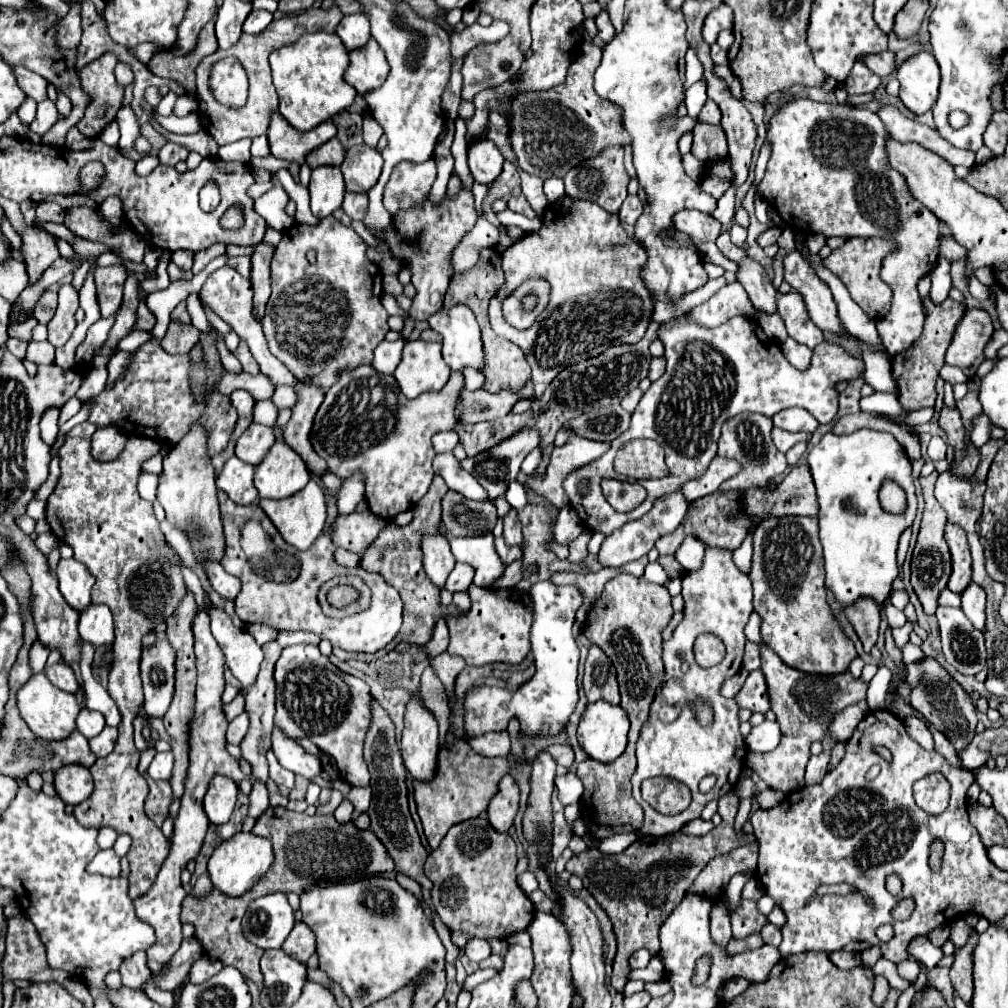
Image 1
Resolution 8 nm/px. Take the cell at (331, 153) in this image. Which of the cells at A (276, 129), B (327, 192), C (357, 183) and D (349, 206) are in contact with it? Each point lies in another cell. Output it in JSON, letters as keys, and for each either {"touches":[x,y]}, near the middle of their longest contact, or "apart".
{"A":{"touches":[317,148]},"B":{"touches":[326,165]},"C":{"touches":[343,158]},"D":"apart"}

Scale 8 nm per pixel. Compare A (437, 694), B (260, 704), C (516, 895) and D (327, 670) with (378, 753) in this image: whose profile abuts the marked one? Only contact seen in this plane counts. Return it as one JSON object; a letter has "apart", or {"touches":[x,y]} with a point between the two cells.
{"A":"apart","B":"apart","C":{"touches":[425,873]},"D":{"touches":[364,741]}}

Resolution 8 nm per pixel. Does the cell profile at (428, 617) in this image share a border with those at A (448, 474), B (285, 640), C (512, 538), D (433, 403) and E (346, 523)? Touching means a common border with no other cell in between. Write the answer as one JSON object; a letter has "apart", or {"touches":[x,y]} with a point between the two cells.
{"A":{"touches":[443,480]},"B":"apart","C":"apart","D":{"touches":[425,492]},"E":{"touches":[373,540]}}

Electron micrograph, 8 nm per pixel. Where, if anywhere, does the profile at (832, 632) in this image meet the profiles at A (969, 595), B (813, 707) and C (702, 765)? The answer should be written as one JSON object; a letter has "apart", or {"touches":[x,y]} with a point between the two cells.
{"A":"apart","B":{"touches":[781,658]},"C":{"touches":[752,592]}}

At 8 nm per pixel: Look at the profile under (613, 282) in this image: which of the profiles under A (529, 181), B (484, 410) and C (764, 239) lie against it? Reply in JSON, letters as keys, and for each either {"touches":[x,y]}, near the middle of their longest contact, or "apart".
{"A":{"touches":[545,210]},"B":{"touches":[532,388]},"C":"apart"}

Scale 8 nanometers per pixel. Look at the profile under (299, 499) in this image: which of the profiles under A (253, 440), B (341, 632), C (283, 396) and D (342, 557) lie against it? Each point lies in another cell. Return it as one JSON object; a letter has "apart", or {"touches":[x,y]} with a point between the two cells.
{"A":"apart","B":{"touches":[281,535]},"C":"apart","D":"apart"}

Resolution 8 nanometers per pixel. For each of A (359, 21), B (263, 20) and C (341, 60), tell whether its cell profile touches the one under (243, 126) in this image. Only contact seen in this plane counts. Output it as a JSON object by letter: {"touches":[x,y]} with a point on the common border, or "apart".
{"A":{"touches":[338,23]},"B":{"touches":[260,31]},"C":{"touches":[282,48]}}

